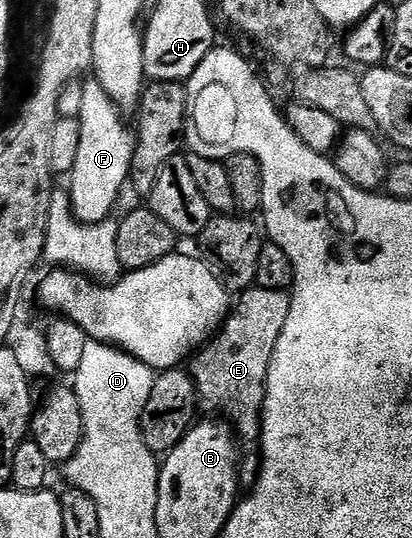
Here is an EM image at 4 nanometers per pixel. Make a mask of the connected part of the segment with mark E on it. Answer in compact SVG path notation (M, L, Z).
M253 285L237 298L240 299L237 302L235 299L224 325L191 359L190 373L196 386L199 409L209 410L212 413L209 415L219 416L229 423L241 443L256 444L260 440L260 419L270 360L274 356L278 336L282 336L286 316L290 316L292 296L282 290L267 290Z

